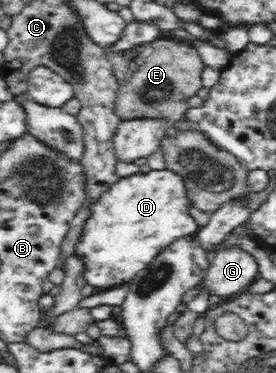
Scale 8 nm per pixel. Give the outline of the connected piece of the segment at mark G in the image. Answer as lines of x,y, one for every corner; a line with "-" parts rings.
239,247
222,249
209,262
204,277
184,294
184,303
191,302
202,293
227,301
242,294
259,278
256,260

